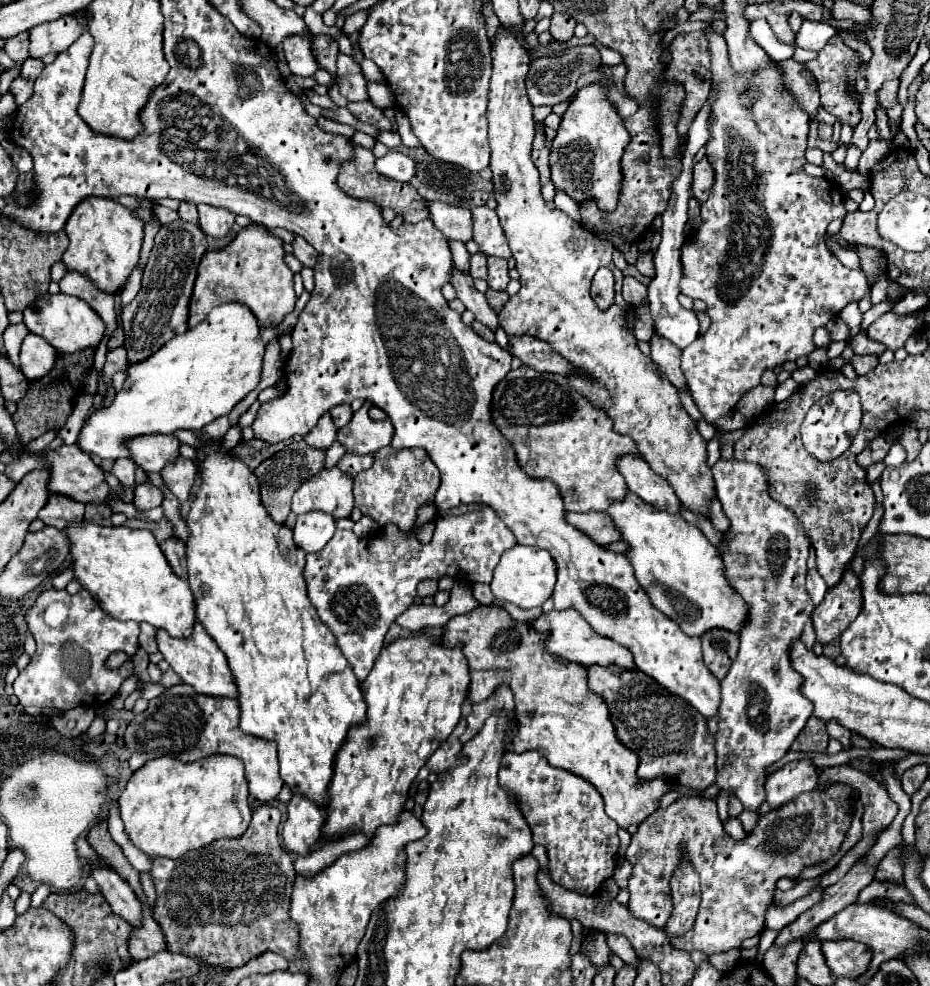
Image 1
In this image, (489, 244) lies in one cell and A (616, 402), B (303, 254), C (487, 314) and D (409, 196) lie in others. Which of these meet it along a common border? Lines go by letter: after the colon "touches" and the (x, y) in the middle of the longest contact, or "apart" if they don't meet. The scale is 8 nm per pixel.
A: touches (504, 233)
B: apart
C: apart
D: apart

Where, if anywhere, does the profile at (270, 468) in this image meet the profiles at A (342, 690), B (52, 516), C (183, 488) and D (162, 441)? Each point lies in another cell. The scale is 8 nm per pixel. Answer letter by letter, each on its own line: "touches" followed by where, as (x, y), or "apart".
A: touches (262, 502)
B: apart
C: apart
D: apart

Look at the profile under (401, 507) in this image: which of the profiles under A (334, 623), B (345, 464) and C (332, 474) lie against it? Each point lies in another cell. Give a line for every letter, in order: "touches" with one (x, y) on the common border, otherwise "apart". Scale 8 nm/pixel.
A: touches (397, 527)
B: touches (366, 468)
C: touches (352, 491)

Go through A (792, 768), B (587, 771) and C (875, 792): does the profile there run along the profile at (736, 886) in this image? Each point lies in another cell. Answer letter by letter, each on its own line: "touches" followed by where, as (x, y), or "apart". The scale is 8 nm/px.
A: touches (794, 798)
B: touches (648, 816)
C: touches (845, 783)

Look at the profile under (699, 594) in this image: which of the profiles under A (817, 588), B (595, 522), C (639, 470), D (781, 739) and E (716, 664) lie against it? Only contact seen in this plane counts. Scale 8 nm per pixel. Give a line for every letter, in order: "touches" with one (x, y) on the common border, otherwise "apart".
A: apart
B: touches (615, 524)
C: touches (653, 504)
D: touches (735, 590)
E: touches (720, 628)

